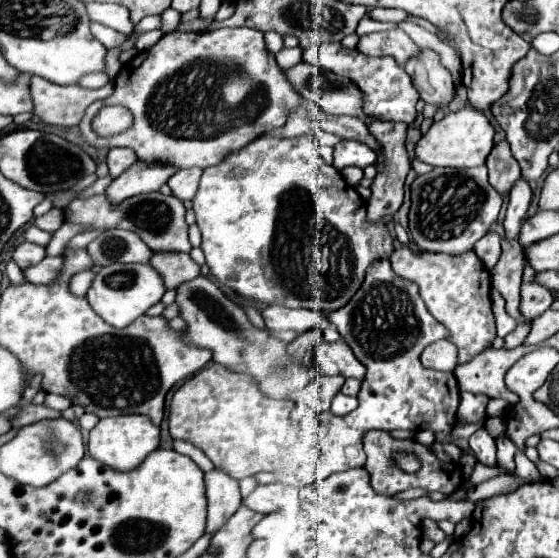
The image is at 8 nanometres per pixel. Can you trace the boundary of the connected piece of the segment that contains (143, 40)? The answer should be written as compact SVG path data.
M159 29L151 30L136 36L135 48L138 52L144 51L153 46L163 36Z

